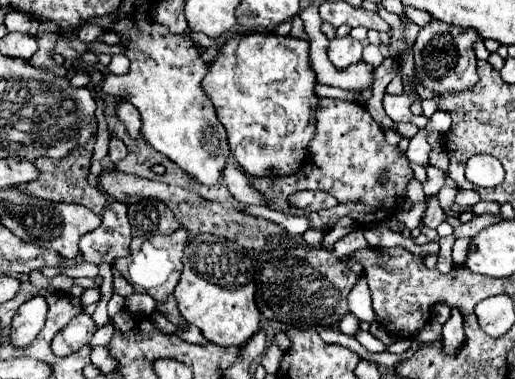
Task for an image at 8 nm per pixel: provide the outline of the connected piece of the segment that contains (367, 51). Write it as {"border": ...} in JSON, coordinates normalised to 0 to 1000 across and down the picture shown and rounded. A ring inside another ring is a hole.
{"border":[[[711,121],[707,127],[707,148],[703,148],[703,158],[707,164],[715,164],[715,169],[722,169],[722,174],[734,174],[742,158],[746,158],[746,148],[738,142],[738,132],[730,127],[730,121]]]}

